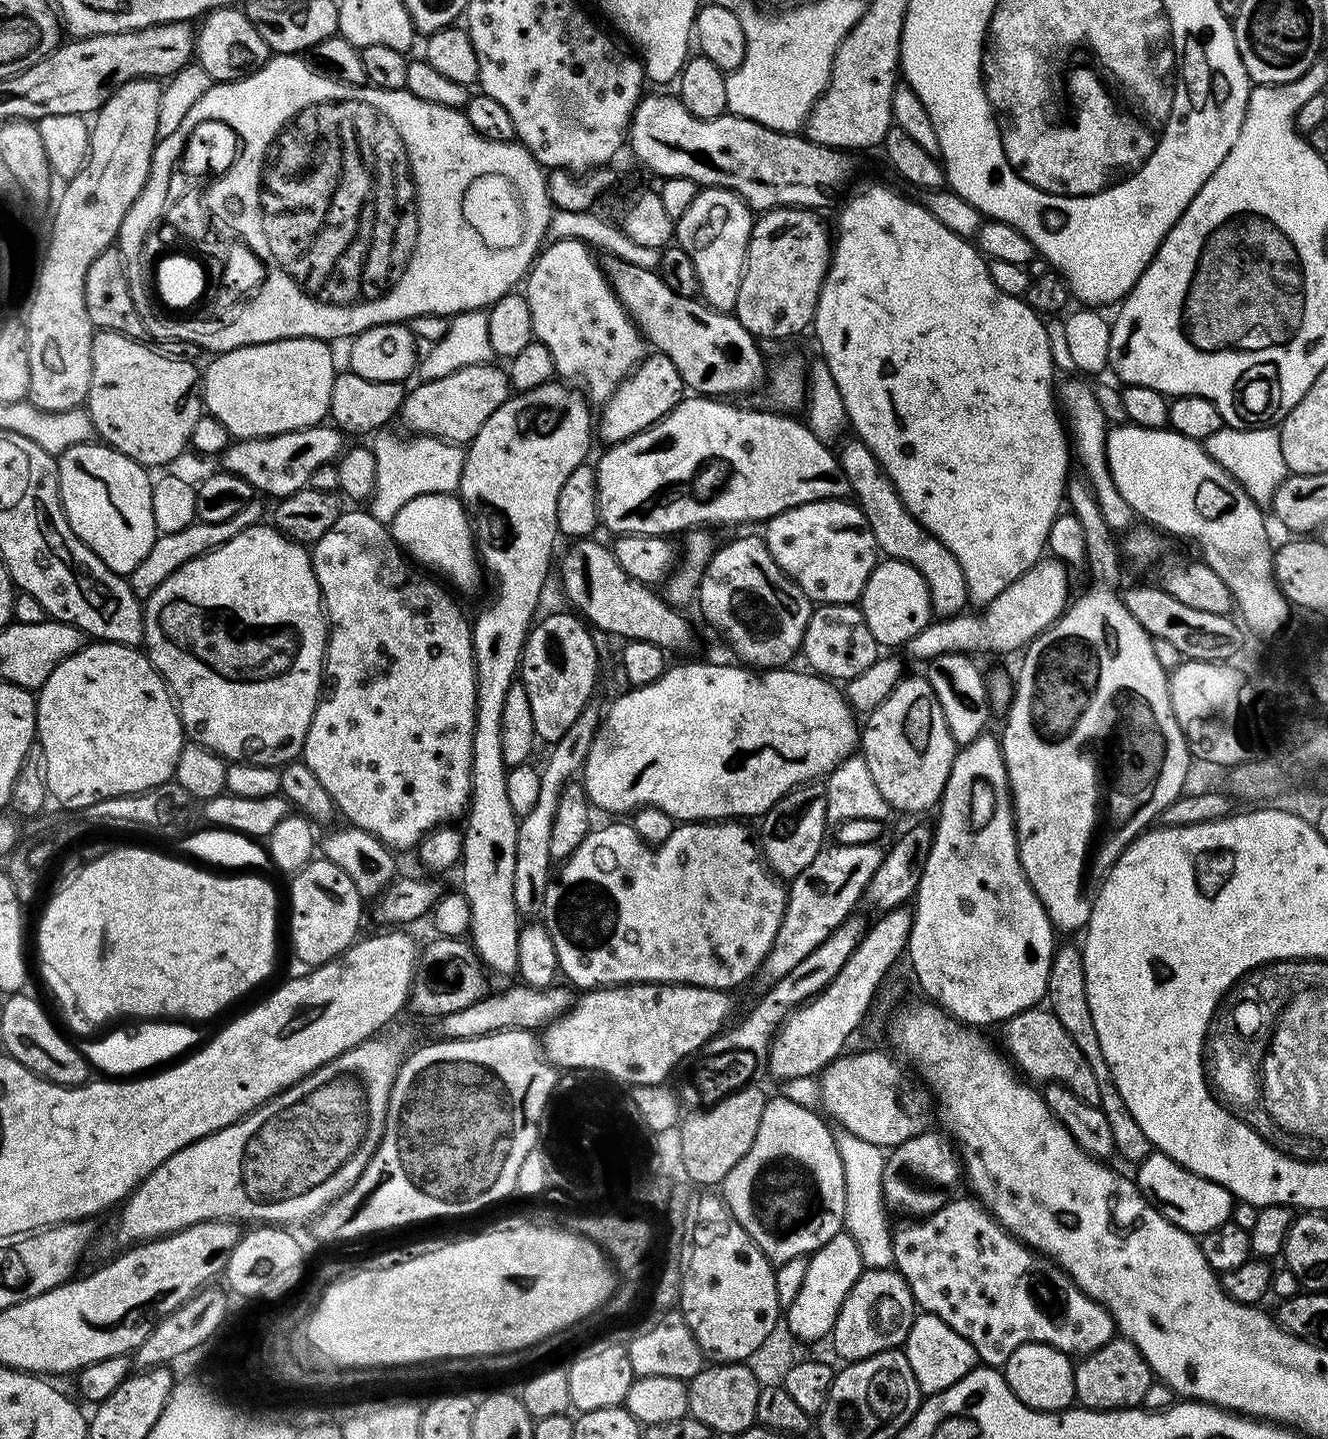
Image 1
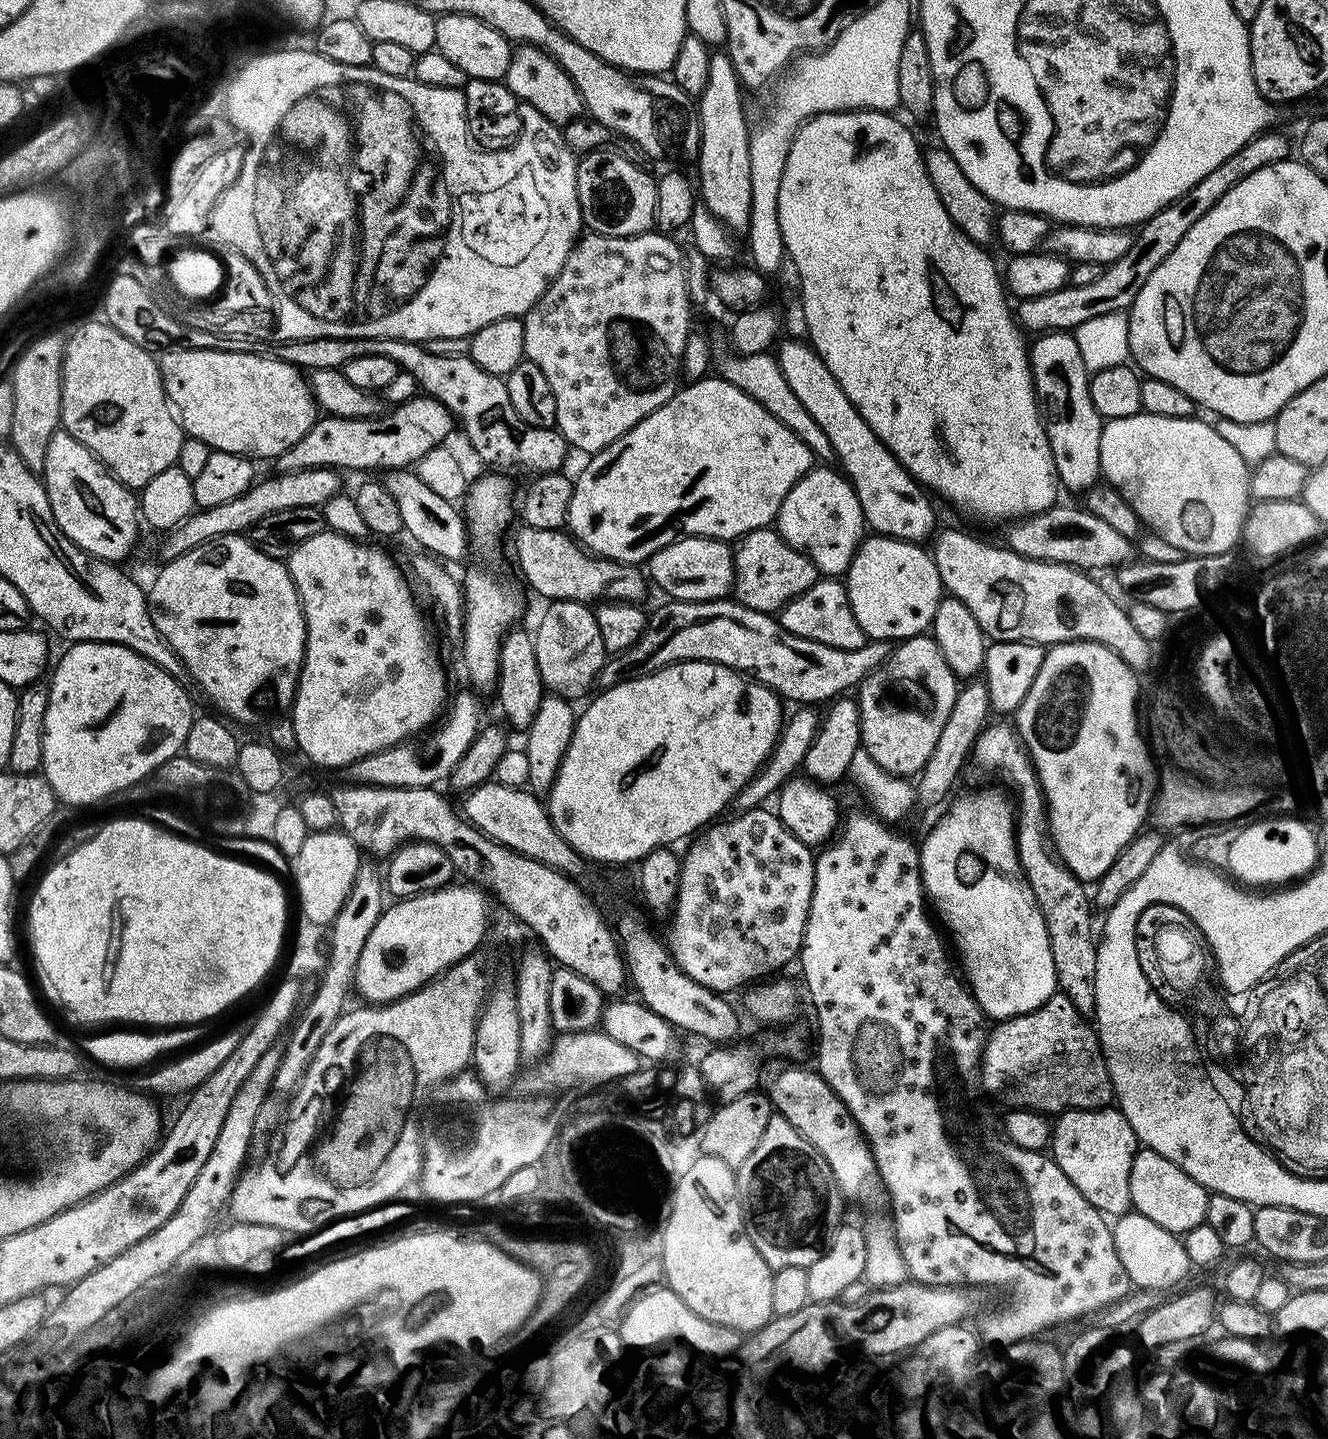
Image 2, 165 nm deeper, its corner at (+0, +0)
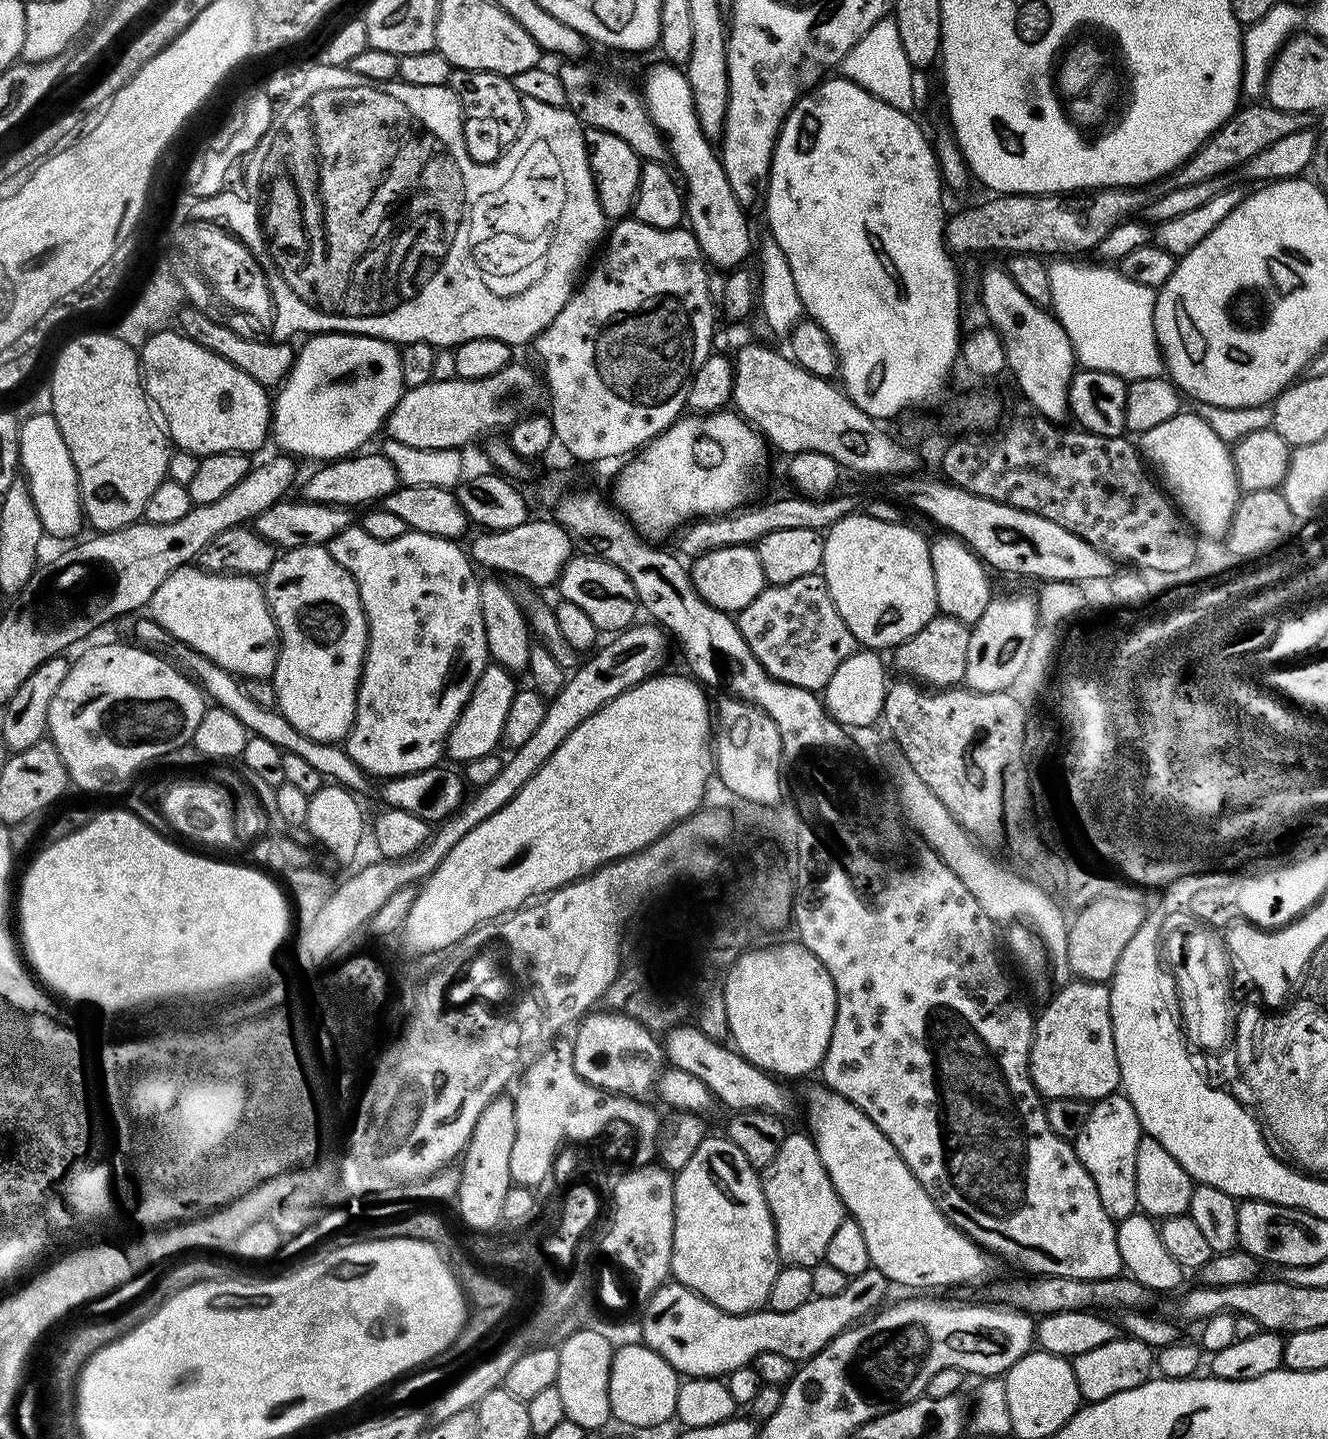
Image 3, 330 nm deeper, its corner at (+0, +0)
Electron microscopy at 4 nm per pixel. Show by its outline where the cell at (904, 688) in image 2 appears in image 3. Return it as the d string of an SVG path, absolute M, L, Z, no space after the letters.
M937 614L930 622L926 622L926 626L922 626L922 630L918 630L918 634L896 645L894 649L896 664L908 675L905 677L921 685L933 684L931 687L936 690L947 690L963 681L970 636L969 625L949 616Z

